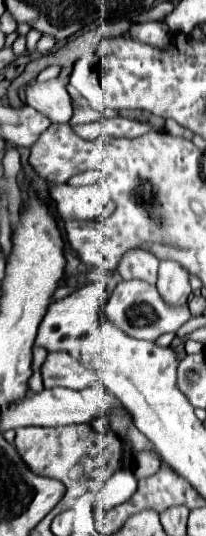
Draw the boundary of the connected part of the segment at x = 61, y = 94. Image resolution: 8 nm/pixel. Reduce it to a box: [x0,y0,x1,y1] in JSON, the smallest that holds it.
[26,73,72,123]

